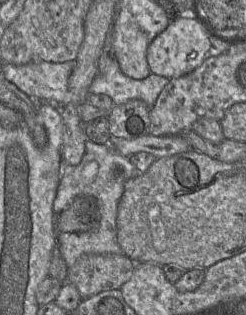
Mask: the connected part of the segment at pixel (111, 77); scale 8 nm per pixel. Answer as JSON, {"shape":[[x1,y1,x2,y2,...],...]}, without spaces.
{"shape":[[111,31,108,32,98,61,97,73,88,92,109,96,115,106,123,105,130,100,141,100,151,108,169,82,168,78,152,73,141,80,126,76,114,56]]}

